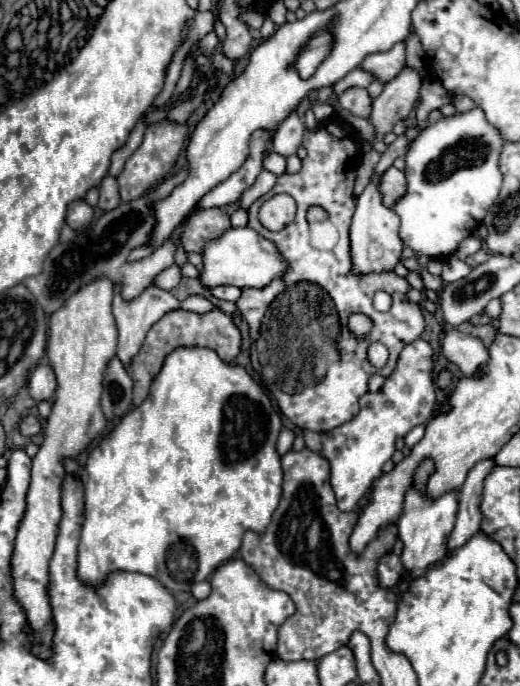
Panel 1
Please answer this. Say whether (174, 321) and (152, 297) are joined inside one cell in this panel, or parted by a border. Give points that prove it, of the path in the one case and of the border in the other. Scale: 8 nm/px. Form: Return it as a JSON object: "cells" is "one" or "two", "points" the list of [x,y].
{"cells":"two","points":[[127,368],[130,366],[132,359],[140,352],[152,325],[162,319],[166,313],[180,308]]}

